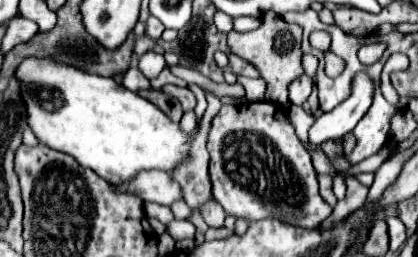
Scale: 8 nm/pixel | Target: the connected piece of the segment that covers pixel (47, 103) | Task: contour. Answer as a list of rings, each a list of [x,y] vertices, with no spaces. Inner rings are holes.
[[[22,61],[16,77],[22,81],[24,101],[28,105],[28,125],[38,137],[40,143],[50,145],[52,149],[60,149],[62,153],[72,155],[80,165],[94,169],[102,179],[112,185],[126,183],[134,179],[140,171],[160,169],[166,173],[174,173],[180,165],[190,157],[192,139],[188,133],[180,129],[166,113],[162,113],[148,99],[140,97],[134,91],[128,91],[120,83],[108,77],[80,73],[80,69],[68,69],[66,65],[56,65],[54,61]]]

